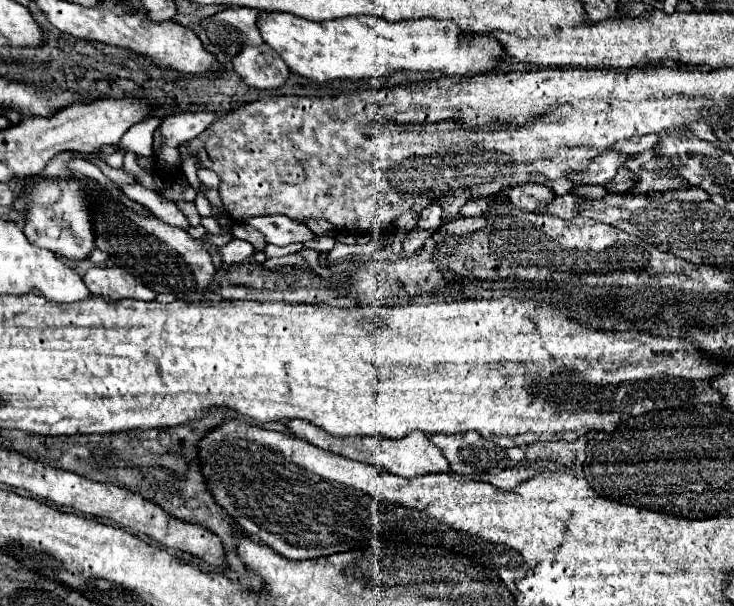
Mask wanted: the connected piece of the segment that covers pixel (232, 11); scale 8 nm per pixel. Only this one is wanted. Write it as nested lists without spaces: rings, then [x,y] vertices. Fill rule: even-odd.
[[[230,7],[212,19],[202,19],[208,39],[212,43],[228,45],[228,55],[236,55],[244,45],[260,45],[262,37],[256,27],[256,17],[260,11],[250,7]]]

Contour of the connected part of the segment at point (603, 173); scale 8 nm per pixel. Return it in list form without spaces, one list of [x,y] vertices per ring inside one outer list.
[[[606,151],[598,159],[592,161],[590,169],[586,173],[570,173],[568,181],[574,185],[606,185],[620,167],[624,167],[628,161],[632,161],[632,155],[620,153],[620,151]]]

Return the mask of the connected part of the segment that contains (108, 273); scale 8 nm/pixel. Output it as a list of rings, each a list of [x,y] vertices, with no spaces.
[[[92,267],[82,279],[92,295],[100,295],[104,299],[126,299],[126,297],[142,301],[154,299],[154,293],[144,285],[140,285],[124,269]]]

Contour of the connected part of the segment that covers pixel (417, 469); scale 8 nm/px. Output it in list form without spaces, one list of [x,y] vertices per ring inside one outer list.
[[[290,419],[286,421],[286,427],[292,435],[324,449],[324,451],[332,451],[338,455],[344,455],[348,459],[358,459],[376,467],[382,467],[394,475],[402,475],[402,477],[416,477],[416,475],[426,475],[426,473],[440,473],[440,471],[448,471],[448,461],[442,457],[442,451],[434,445],[430,445],[428,435],[426,433],[410,433],[402,439],[388,439],[388,437],[334,437],[334,435],[326,435],[326,431],[316,429],[314,425],[302,421],[302,419]]]

